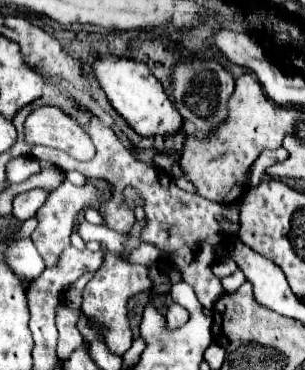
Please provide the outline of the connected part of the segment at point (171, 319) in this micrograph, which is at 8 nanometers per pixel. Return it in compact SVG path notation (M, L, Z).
M172 303L172 305L168 307L168 313L166 313L166 327L168 327L168 329L182 327L188 319L190 319L190 313L188 313L184 307Z

